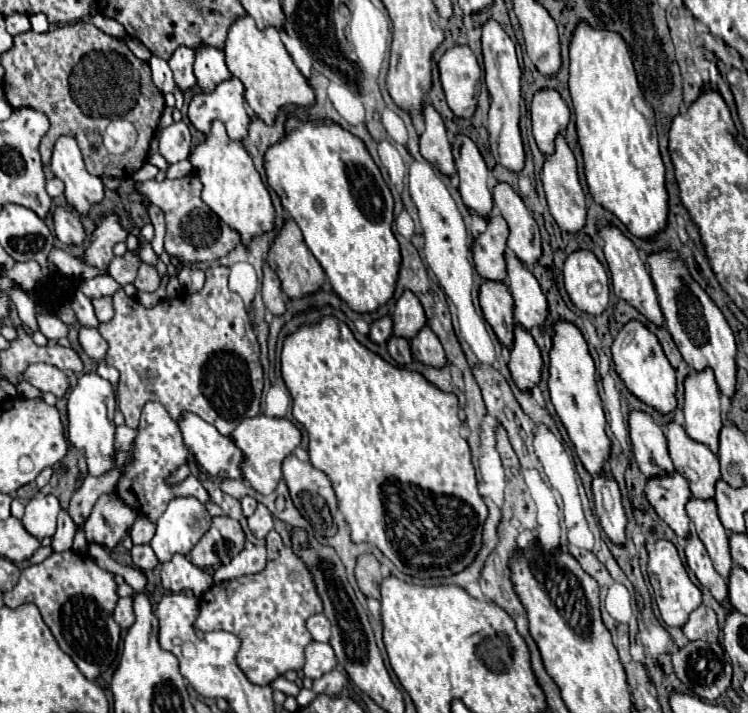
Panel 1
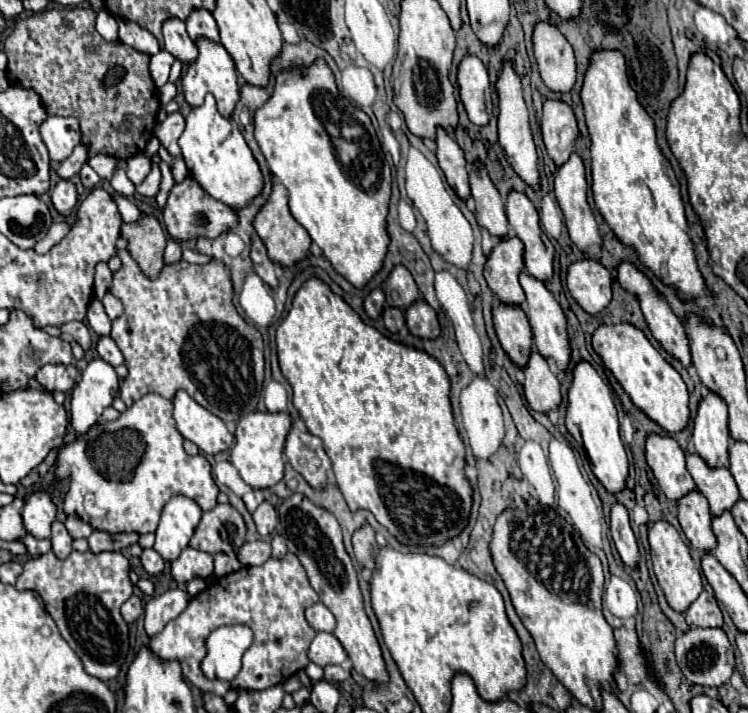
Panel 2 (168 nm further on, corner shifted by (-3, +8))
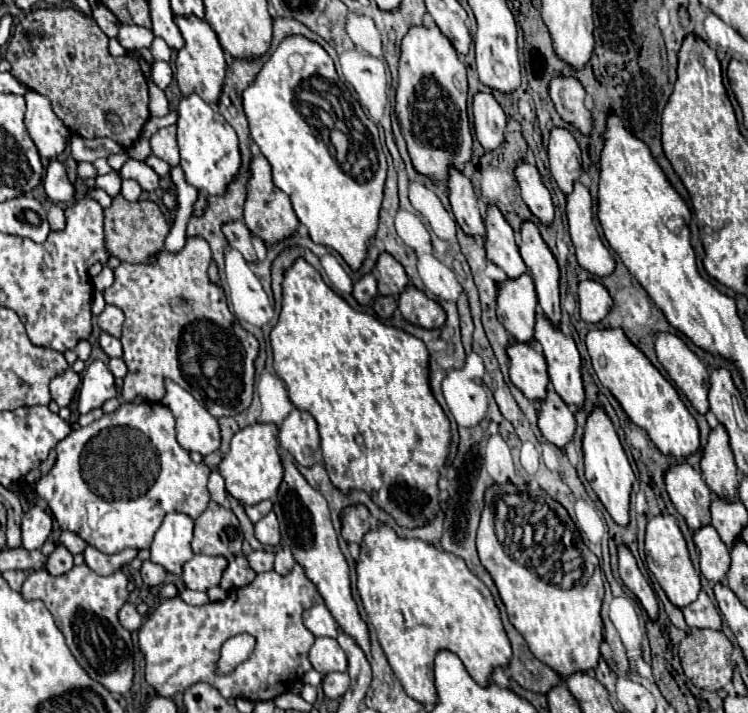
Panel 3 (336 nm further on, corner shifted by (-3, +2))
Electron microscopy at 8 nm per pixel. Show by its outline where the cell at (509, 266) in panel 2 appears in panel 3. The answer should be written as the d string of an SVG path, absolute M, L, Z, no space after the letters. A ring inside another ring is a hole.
M529 275L507 279L499 287L497 317L503 327L519 341L533 345L533 327L537 315L537 293Z

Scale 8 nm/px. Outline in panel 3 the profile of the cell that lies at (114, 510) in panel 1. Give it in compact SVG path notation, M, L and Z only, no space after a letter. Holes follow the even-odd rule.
M87 547L83 551L83 555L85 555L87 567L93 569L97 575L111 575L111 573L119 571L121 567L125 567L127 563L131 563L137 557L137 549L125 549L115 555L105 555L105 553L97 551L95 547Z

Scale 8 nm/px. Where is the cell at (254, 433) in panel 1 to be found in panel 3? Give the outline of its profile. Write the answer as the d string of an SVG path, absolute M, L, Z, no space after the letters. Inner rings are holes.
M255 423L235 433L229 453L221 459L217 471L225 479L227 493L243 505L257 505L271 499L283 479L283 465L277 451L277 427L273 423Z

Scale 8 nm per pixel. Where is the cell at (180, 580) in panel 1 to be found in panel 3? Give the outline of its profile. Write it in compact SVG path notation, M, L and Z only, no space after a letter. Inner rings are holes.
M195 555L189 563L185 563L181 583L187 589L195 591L207 591L215 585L219 585L223 571L227 569L225 557L209 557L209 555Z

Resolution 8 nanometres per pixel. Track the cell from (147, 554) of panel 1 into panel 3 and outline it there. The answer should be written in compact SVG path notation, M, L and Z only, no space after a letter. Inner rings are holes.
M143 561L143 567L141 567L141 579L143 579L145 585L149 585L149 587L163 585L165 575L167 575L167 571L165 571L161 565L155 565L155 563L151 563L151 561Z

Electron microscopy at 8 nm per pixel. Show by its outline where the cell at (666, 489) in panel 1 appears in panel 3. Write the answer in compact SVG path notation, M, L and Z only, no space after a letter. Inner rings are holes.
M711 525L701 527L701 531L695 531L693 541L699 553L701 573L713 583L723 583L727 579L731 557L725 543L721 543L717 531Z

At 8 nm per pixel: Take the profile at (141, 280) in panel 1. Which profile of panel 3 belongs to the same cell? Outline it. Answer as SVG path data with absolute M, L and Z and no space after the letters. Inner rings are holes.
M123 195L113 197L113 203L105 209L105 249L113 257L127 263L149 263L153 255L163 247L169 233L169 223L161 209L153 201L127 201Z

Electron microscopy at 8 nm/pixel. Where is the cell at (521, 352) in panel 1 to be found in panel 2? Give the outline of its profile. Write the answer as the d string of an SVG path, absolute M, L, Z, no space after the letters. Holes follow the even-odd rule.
M531 351L529 361L523 367L523 375L525 375L523 391L527 403L541 413L547 413L549 409L557 409L557 405L561 403L559 379L541 353Z

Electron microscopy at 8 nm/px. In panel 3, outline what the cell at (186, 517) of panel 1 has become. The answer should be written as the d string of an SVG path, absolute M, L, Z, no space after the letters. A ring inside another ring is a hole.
M169 513L151 543L151 563L163 565L169 573L181 575L183 565L193 557L191 551L193 519L181 513Z

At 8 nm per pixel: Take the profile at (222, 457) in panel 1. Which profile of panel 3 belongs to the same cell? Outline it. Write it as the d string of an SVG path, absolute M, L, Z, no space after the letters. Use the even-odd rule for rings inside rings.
M165 379L165 397L161 405L171 409L177 421L177 441L187 451L197 451L209 455L219 449L221 433L217 419L207 413L207 409L183 387Z

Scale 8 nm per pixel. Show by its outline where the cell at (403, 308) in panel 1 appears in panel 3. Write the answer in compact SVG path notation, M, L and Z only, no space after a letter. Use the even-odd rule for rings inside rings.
M381 253L377 257L375 269L379 273L377 287L379 287L381 295L393 295L393 297L397 297L405 289L405 285L409 283L409 277L407 277L405 269L389 253Z

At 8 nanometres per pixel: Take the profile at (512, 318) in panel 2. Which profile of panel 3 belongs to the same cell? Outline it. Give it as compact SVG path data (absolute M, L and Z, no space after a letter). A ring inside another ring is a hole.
M527 343L511 345L507 349L507 355L511 361L511 369L509 369L511 383L517 389L521 389L521 393L531 403L543 401L549 389L549 373L547 373L545 357Z

